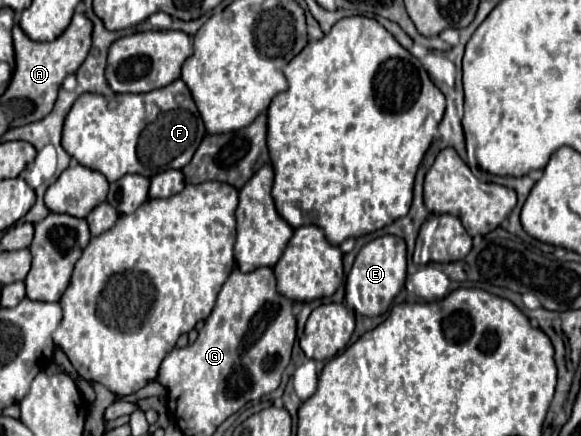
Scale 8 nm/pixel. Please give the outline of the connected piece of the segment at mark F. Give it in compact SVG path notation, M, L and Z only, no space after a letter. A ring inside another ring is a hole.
M183 80L149 94L115 94L113 100L101 94L81 94L69 110L61 144L81 166L101 172L109 182L125 174L155 176L159 170L181 170L193 158L205 136L199 110Z

